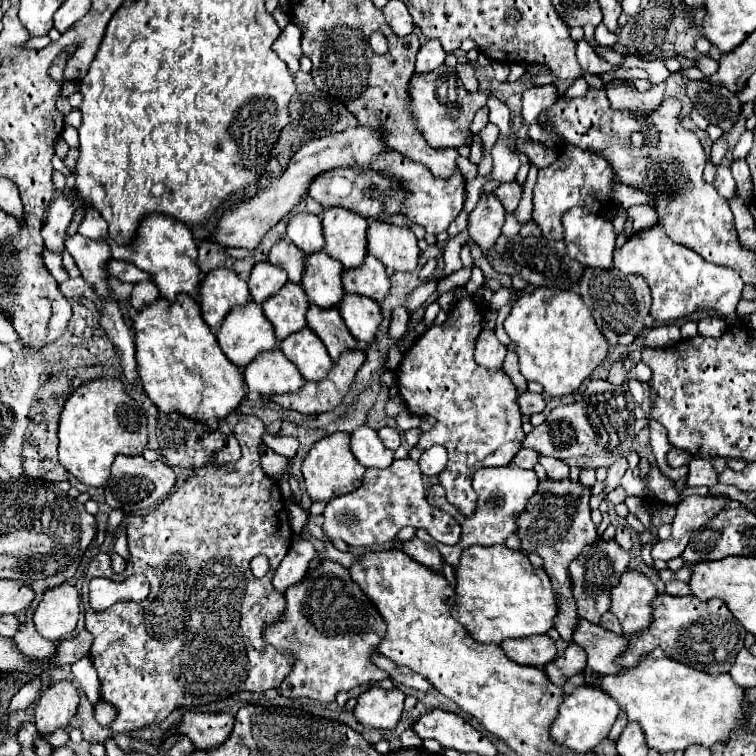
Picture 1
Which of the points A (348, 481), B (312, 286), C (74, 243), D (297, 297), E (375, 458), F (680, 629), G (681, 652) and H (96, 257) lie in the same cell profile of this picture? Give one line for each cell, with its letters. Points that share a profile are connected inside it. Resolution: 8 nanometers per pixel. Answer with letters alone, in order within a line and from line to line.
A
B
C H
D
E
F G

